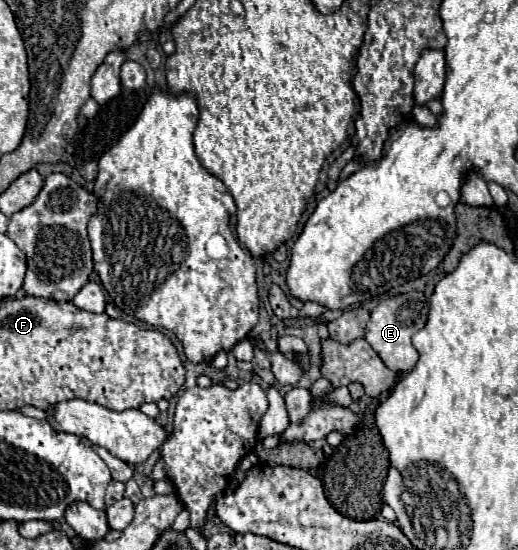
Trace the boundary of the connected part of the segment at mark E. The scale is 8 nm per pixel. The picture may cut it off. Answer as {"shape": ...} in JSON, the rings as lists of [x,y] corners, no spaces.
{"shape":[[[411,290],[395,298],[383,300],[377,308],[371,310],[371,318],[365,328],[365,340],[379,354],[379,358],[385,362],[389,370],[409,372],[417,364],[419,354],[411,344],[411,336],[427,324],[427,314],[429,314],[429,300],[419,290]]]}

